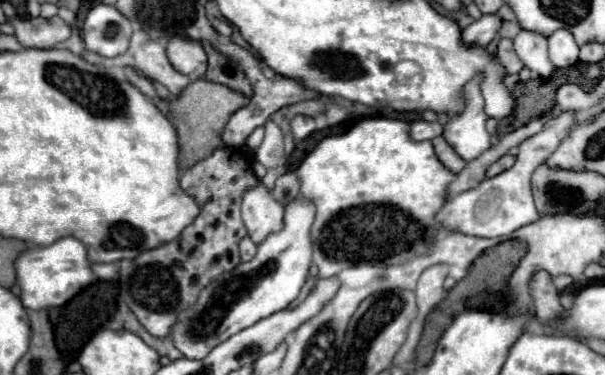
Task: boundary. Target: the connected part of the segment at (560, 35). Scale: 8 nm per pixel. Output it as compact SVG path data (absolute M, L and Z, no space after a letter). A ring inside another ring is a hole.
M565 29L555 31L549 39L549 59L555 67L571 67L579 59L579 47L573 35Z

